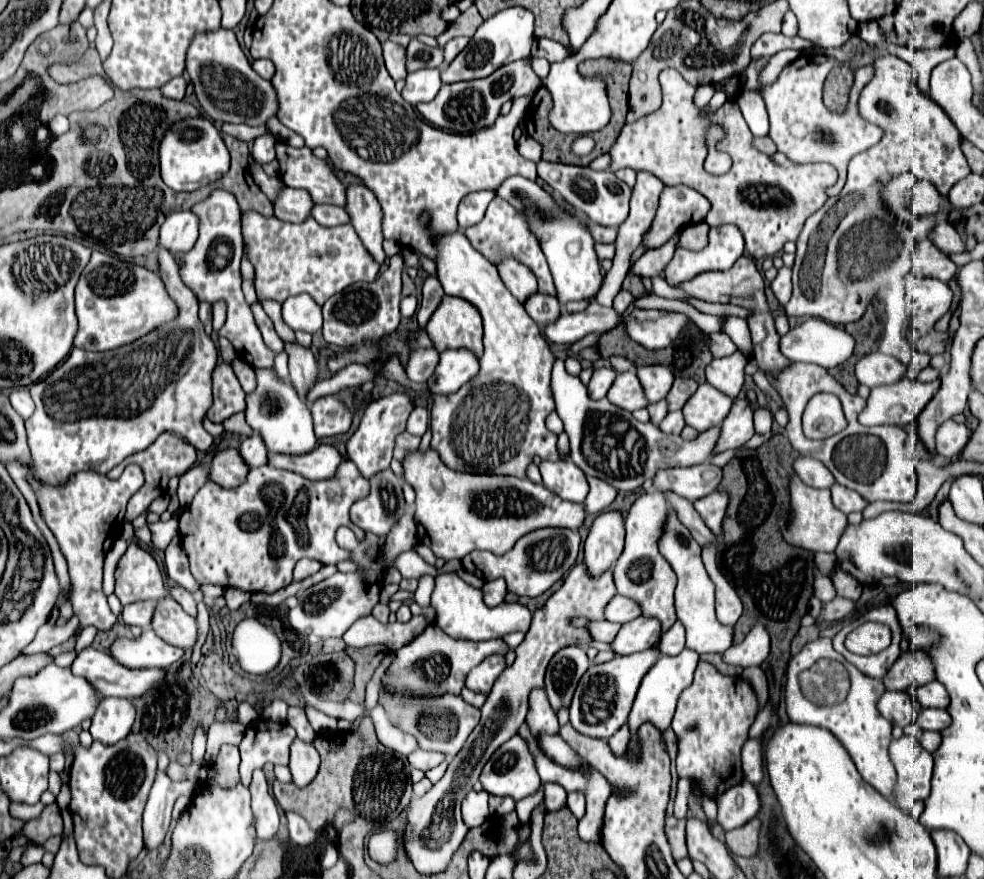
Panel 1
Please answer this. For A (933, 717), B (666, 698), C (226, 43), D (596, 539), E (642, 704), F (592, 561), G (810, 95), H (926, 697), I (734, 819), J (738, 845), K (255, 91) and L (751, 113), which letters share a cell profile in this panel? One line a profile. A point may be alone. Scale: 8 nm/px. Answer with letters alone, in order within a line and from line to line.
A
B E
C K
D F
G
H
I
J
L

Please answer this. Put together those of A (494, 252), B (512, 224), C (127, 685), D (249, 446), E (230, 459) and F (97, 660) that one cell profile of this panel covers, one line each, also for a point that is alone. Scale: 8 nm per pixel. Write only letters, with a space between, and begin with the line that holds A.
A B
C F
D
E

